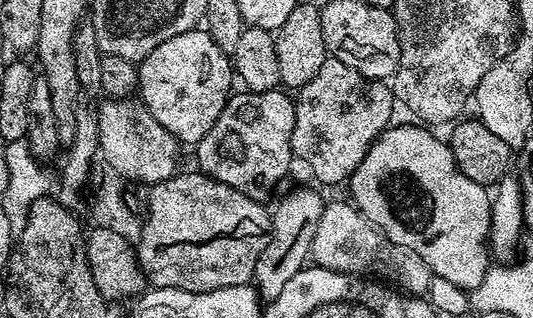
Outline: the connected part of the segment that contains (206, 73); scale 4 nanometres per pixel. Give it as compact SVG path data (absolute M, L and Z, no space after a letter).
M194 28L179 36L171 36L171 40L163 40L159 48L152 50L146 58L141 59L137 66L137 89L140 101L149 109L151 116L177 138L178 143L196 144L211 132L211 124L219 120L223 108L229 102L235 87L235 71L231 65L230 55L225 54L211 40L209 31L204 28Z

